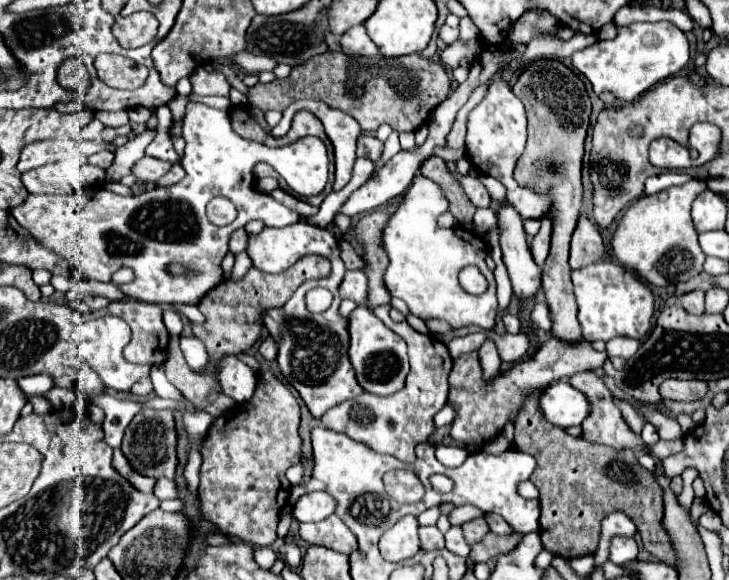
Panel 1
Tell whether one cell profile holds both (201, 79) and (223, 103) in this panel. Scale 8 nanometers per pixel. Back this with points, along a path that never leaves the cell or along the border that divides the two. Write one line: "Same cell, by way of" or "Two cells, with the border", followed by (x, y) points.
Two cells, with the border (191, 95), (198, 95), (201, 97), (211, 95), (229, 97)

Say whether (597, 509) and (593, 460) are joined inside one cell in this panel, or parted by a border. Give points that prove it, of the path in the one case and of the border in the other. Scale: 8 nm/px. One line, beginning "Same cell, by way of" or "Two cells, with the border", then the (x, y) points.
Same cell, by way of (588, 485)

